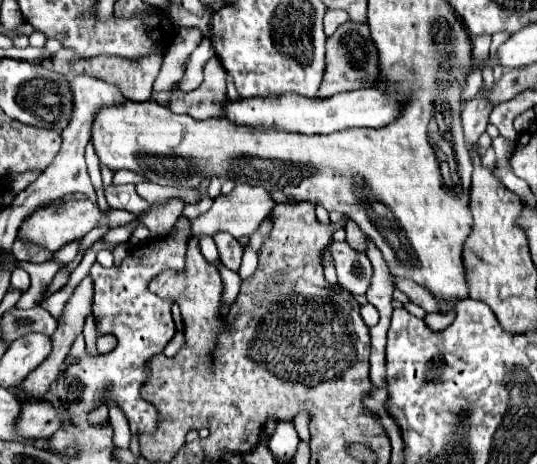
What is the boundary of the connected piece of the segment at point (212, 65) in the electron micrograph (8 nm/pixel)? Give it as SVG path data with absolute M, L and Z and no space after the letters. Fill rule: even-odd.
M211 58L205 64L205 80L203 84L193 92L181 92L175 90L169 108L175 114L189 114L197 120L209 120L209 118L223 118L225 112L221 108L229 102L227 90L225 90L225 70L217 58Z

